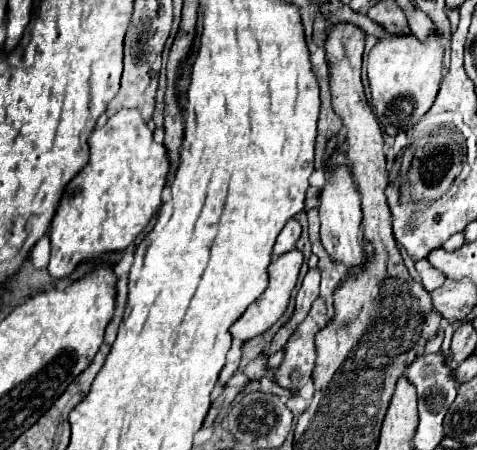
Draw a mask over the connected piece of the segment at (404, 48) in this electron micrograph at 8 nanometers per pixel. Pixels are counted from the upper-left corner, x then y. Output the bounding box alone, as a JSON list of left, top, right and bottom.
[368,29,444,135]

